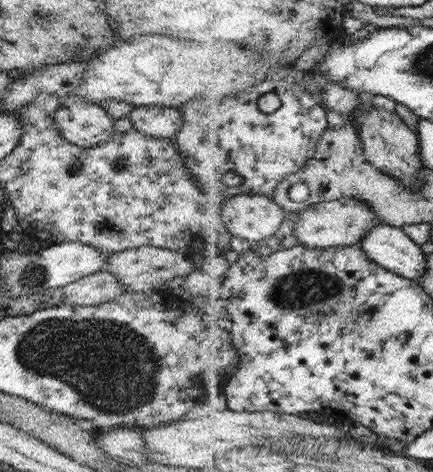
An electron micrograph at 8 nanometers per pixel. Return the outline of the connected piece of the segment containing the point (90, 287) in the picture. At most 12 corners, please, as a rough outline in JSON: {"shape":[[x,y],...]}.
{"shape":[[101,270],[65,285],[62,302],[95,306],[119,298],[121,280]]}

